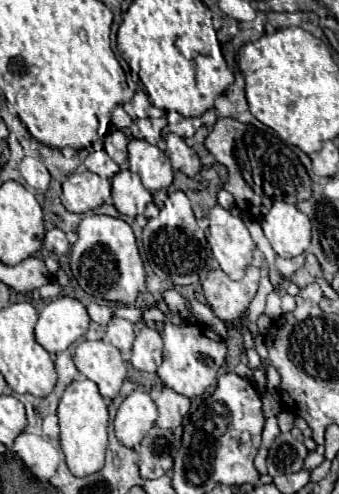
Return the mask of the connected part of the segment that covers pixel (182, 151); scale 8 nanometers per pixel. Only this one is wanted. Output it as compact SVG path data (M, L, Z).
M167 134L165 142L167 142L165 154L169 156L173 168L187 174L189 178L193 178L201 170L201 160L195 154L195 150L191 146L187 146L187 142L177 134Z

